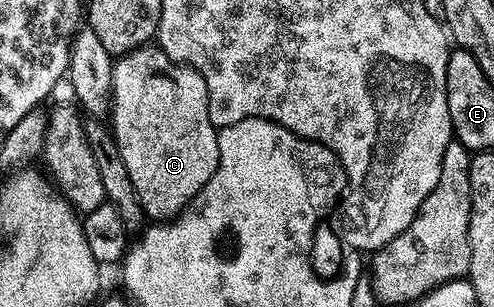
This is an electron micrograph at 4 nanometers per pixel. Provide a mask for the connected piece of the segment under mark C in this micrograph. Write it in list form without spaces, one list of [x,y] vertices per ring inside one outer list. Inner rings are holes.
[[[160,46],[136,48],[133,52],[129,52],[125,56],[119,56],[114,59],[111,127],[113,129],[115,142],[119,146],[119,154],[123,154],[123,163],[127,165],[127,174],[131,174],[131,186],[135,186],[137,201],[141,203],[141,209],[145,211],[146,217],[148,217],[150,221],[164,222],[166,220],[172,220],[174,216],[178,216],[178,214],[180,214],[181,211],[195,198],[195,194],[199,194],[199,190],[203,190],[203,186],[207,186],[209,179],[211,179],[217,172],[217,167],[221,161],[219,142],[217,141],[219,129],[211,122],[207,82],[203,82],[203,78],[194,68],[189,67],[189,65],[176,64],[176,62],[171,59]]]

